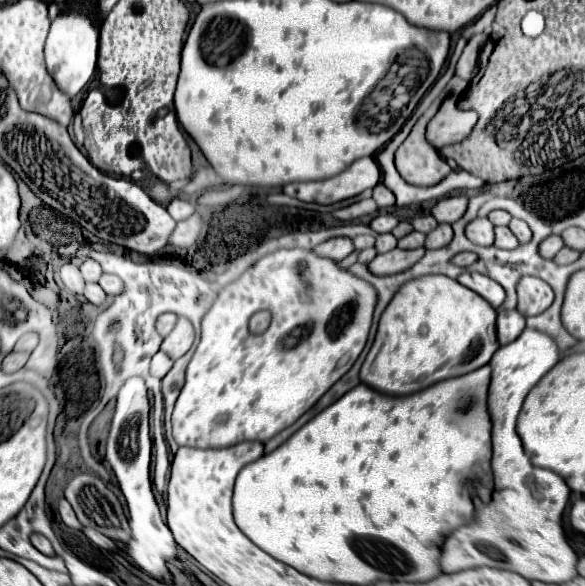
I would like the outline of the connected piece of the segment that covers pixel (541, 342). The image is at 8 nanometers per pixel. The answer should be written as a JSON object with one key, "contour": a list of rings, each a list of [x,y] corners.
{"contour":[[[525,329],[513,343],[503,345],[495,351],[491,359],[491,387],[489,387],[489,413],[493,421],[493,475],[517,475],[521,469],[535,469],[523,451],[523,443],[515,431],[517,415],[527,393],[537,385],[537,381],[559,361],[559,349],[551,337]]]}

